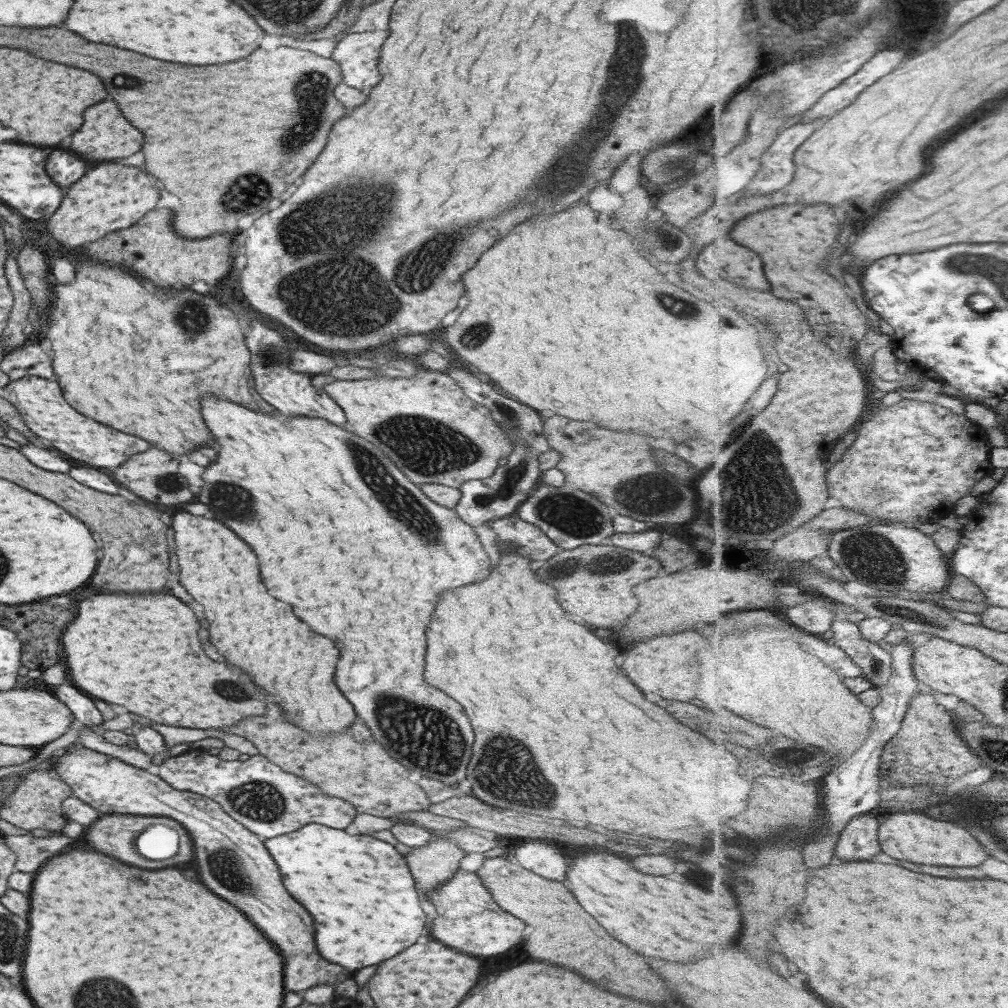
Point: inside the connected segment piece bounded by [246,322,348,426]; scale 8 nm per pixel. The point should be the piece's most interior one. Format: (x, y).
(291, 393)

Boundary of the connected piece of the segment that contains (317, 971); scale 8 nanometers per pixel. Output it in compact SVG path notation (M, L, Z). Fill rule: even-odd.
M80 744L66 750L66 754L54 762L53 768L60 780L73 790L73 796L100 814L158 814L179 822L192 839L196 864L206 888L226 902L236 904L236 908L244 912L272 944L276 944L284 958L286 990L302 992L316 985L341 981L338 976L344 974L344 968L326 962L316 952L312 918L284 890L278 868L264 848L261 837L226 814L217 802L194 792L176 790L158 775Z

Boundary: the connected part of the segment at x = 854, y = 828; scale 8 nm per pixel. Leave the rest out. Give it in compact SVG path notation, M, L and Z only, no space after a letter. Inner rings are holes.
M865 813L857 816L842 833L837 846L838 856L846 862L874 858L874 862L888 862L890 860L890 862L902 864L902 860L894 860L894 858L888 858L888 854L880 854L882 852L881 822L882 818L874 817L872 814Z

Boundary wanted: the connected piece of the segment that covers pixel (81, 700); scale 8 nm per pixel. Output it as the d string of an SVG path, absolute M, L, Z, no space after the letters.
M60 684L56 688L56 698L60 698L62 702L74 716L75 720L82 724L84 727L88 726L92 730L101 729L104 724L104 717L94 705L94 702L80 694L80 690L76 690L70 684Z

